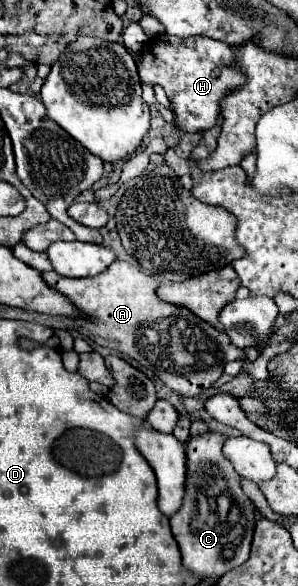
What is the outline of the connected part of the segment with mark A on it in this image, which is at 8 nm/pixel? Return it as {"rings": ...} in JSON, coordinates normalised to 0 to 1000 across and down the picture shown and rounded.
{"rings":[[[389,444],[356,464],[309,474],[221,474],[188,464],[148,464],[141,474],[161,488],[235,509],[295,543],[329,546],[208,546],[208,560],[262,563],[322,587],[436,608],[611,676],[664,676],[698,666],[745,642],[758,618],[819,611],[819,601],[792,594],[752,567],[698,556],[638,529],[617,529],[617,522],[537,512],[523,502],[537,478],[470,464],[430,447]]]}

